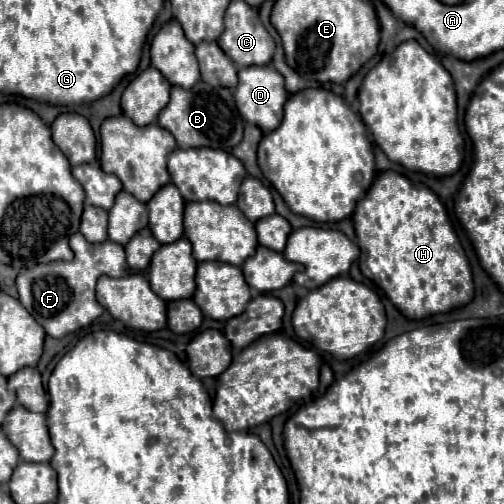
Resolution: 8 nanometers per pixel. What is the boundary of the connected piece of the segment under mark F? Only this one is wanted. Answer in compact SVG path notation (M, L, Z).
M76 232L74 236L70 236L70 248L74 252L74 258L70 262L36 264L34 268L24 268L16 278L22 306L52 338L72 334L96 320L104 312L104 308L96 302L94 288L98 276L106 274L112 278L120 278L128 270L124 246L114 244L112 240L104 240L102 244L90 244L80 232Z

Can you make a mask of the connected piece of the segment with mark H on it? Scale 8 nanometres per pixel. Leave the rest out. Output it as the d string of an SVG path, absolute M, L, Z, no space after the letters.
M394 170L380 172L370 186L370 192L366 192L366 196L358 202L352 220L356 230L356 242L362 250L358 260L360 272L368 280L372 280L406 318L424 318L438 312L450 312L452 308L464 306L472 300L474 282L470 264L442 202L430 188L416 188L406 176Z

